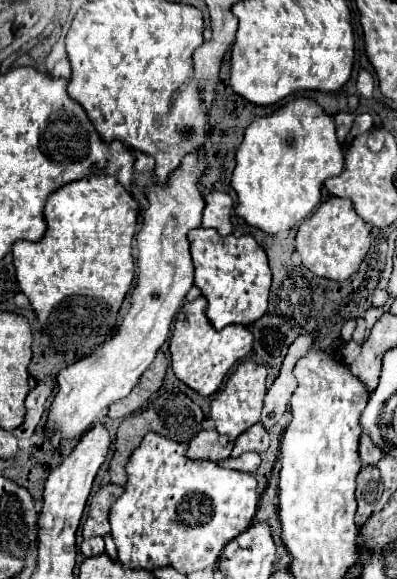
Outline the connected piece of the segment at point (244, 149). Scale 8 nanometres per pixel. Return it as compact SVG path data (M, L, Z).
M298 97L272 115L254 119L244 139L236 151L236 169L232 173L232 187L238 195L238 207L236 215L244 219L248 225L258 227L264 233L278 235L282 231L290 231L296 223L304 221L312 215L314 207L320 203L322 197L322 185L328 177L340 175L344 169L344 155L336 141L336 125L330 115L322 111L318 103L306 97Z

